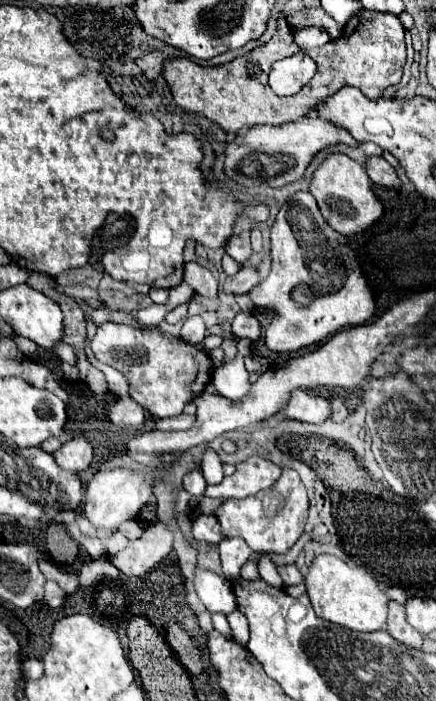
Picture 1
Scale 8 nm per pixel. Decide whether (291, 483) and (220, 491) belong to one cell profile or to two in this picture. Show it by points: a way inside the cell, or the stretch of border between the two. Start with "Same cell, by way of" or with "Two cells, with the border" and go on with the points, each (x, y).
Two cells, with the border (227, 500), (248, 498), (249, 496), (257, 495), (260, 491), (268, 490), (279, 481), (282, 467)

